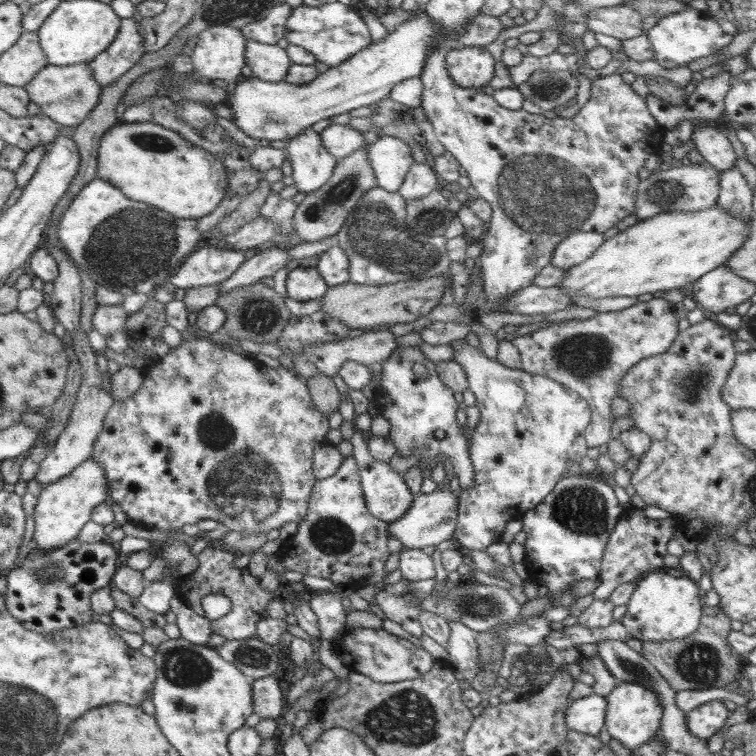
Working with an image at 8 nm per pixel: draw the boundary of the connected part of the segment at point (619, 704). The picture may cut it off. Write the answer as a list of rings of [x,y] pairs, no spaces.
[[[620,682],[605,699],[607,708],[604,729],[624,748],[636,750],[658,734],[662,722],[662,706],[656,692],[648,686],[642,686],[640,682]]]

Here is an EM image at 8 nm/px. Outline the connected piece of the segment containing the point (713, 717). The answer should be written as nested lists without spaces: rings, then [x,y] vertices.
[[[722,701],[706,702],[687,713],[688,730],[698,738],[708,740],[710,736],[718,732],[720,727],[724,726],[726,718],[731,713]]]

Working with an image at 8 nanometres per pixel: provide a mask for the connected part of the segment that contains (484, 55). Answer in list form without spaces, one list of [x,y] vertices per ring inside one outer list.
[[[464,46],[446,53],[446,70],[462,87],[480,90],[494,78],[495,60],[482,46]]]

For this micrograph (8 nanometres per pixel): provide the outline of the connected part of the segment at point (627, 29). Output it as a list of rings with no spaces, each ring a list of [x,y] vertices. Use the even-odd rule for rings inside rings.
[[[629,6],[598,8],[587,15],[588,29],[614,36],[618,40],[636,38],[644,33],[643,17]]]

